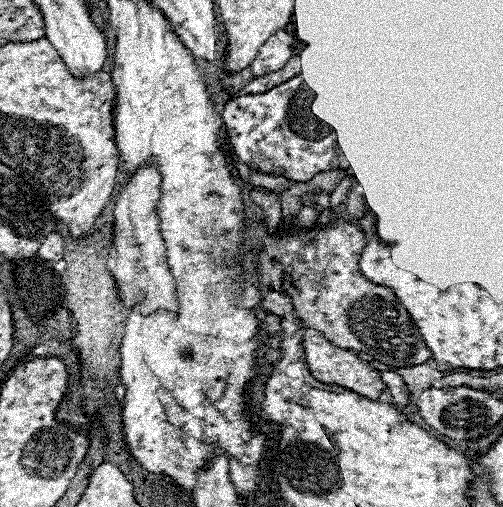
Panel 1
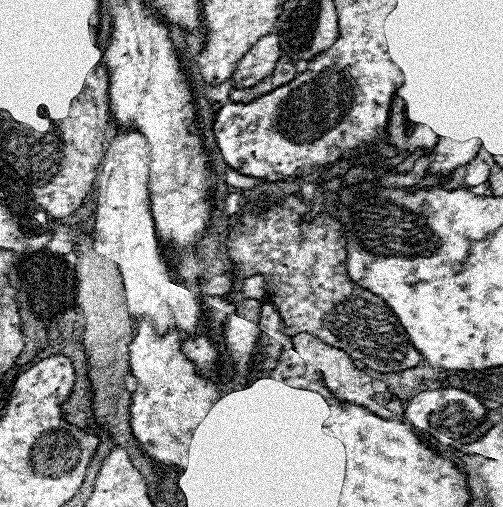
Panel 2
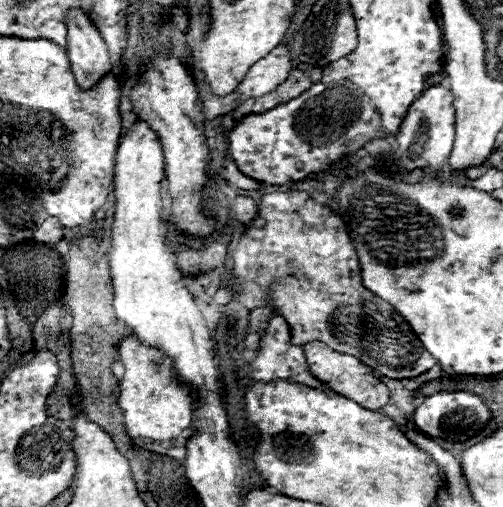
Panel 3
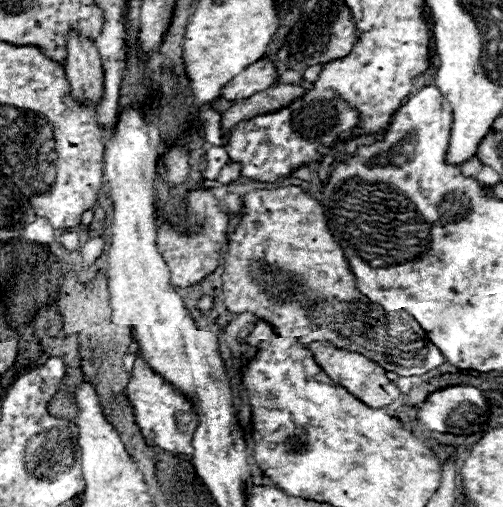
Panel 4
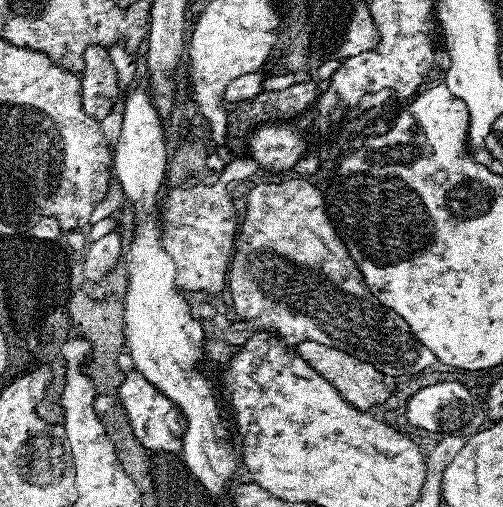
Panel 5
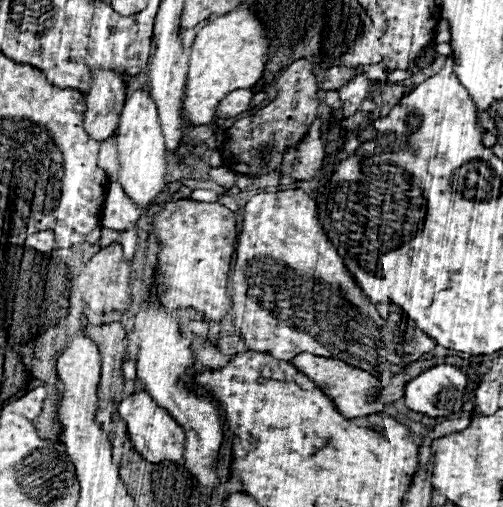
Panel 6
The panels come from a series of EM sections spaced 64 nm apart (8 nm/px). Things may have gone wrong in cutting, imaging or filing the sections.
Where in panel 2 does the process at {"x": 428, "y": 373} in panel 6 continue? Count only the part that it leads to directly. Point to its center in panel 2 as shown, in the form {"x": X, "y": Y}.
{"x": 445, "y": 414}

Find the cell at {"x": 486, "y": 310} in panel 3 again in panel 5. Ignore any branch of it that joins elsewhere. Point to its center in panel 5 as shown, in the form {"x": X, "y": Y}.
{"x": 481, "y": 278}

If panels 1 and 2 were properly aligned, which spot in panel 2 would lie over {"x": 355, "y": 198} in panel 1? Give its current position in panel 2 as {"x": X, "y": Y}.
{"x": 345, "y": 203}

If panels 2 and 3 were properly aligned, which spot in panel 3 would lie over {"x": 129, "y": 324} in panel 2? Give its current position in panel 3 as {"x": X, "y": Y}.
{"x": 116, "y": 317}

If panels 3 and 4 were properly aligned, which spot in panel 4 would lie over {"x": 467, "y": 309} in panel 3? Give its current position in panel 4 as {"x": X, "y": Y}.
{"x": 476, "y": 308}

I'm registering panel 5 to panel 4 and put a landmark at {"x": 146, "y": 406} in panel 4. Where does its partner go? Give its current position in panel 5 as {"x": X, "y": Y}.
{"x": 137, "y": 407}

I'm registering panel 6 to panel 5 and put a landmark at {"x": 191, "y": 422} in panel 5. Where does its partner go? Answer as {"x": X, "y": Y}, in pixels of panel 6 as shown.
{"x": 191, "y": 434}

